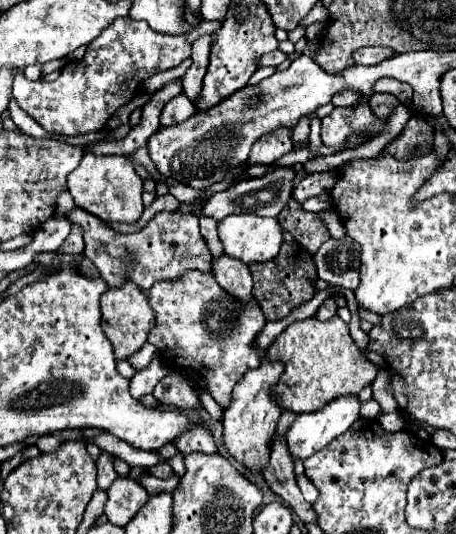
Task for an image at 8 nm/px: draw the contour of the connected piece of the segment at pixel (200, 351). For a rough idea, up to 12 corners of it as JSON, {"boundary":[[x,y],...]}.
{"boundary":[[210,273],[156,283],[148,343],[226,409],[266,321]]}

